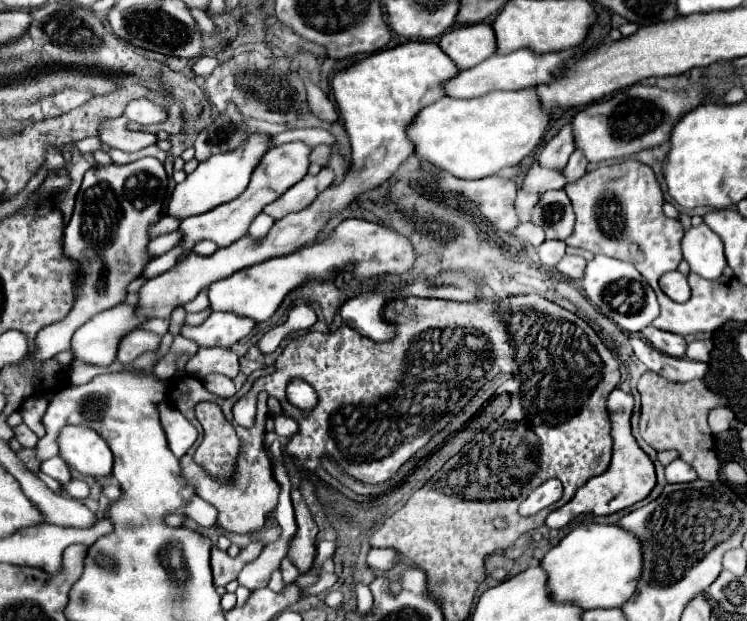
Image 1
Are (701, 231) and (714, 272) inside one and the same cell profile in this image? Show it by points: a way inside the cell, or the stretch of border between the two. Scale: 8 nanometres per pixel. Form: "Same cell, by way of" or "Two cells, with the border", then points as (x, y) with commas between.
Same cell, by way of (699, 261)

